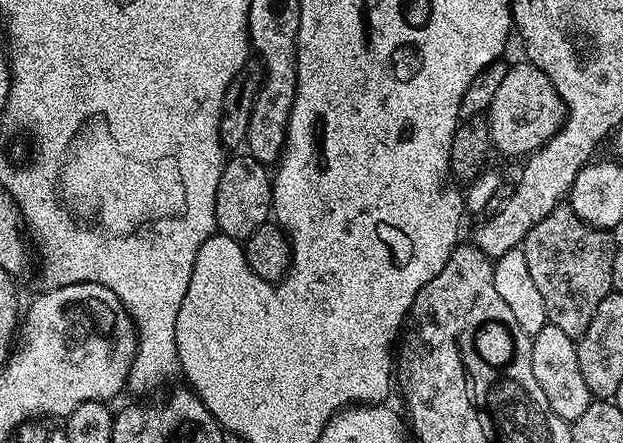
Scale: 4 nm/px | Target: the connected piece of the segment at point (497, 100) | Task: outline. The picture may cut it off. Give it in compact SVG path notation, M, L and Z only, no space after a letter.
M513 63L486 113L492 148L504 156L527 157L537 148L544 147L544 143L559 128L563 128L565 115L562 98L546 74L542 74L542 70L533 64Z

